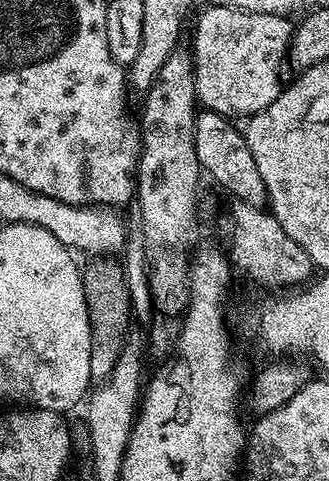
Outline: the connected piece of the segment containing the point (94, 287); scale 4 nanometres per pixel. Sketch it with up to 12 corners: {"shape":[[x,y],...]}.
{"shape":[[123,264],[84,271],[90,378],[112,373],[132,328]]}

